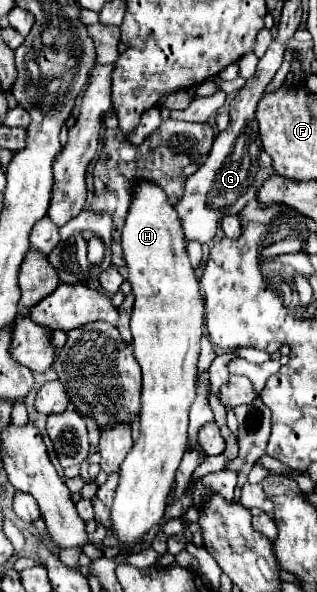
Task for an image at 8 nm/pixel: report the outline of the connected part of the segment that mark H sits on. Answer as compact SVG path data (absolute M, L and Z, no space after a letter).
M136 179L130 187L132 203L122 229L122 249L128 269L128 281L136 297L130 319L132 347L138 365L142 367L142 409L140 409L140 439L120 465L120 483L110 509L112 531L120 543L138 545L142 537L164 517L166 499L174 485L174 475L188 441L188 409L196 397L196 361L200 353L200 337L204 325L204 295L198 287L194 267L186 251L182 221L170 205L166 191L150 181Z

